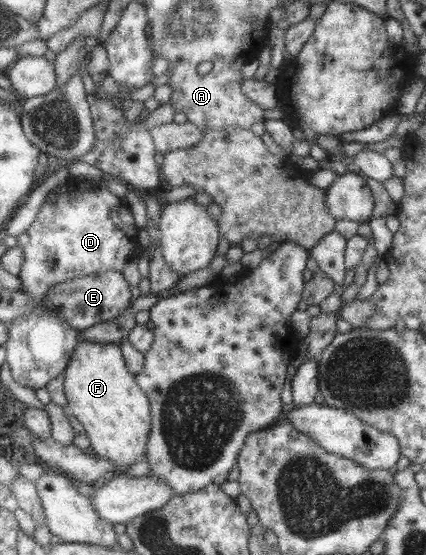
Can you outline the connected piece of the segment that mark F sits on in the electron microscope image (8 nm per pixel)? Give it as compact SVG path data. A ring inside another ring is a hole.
M84 340L63 374L67 409L85 425L93 453L113 461L115 474L123 475L138 459L146 457L153 428L151 398L128 367L123 349L119 343Z

